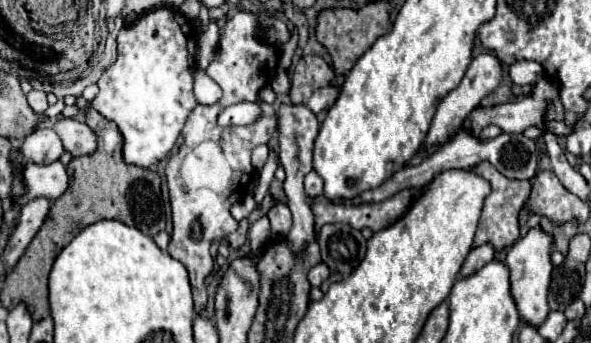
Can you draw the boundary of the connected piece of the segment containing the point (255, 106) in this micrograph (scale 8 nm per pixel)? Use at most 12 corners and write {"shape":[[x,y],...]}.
{"shape":[[261,99],[227,107],[218,124],[253,125],[261,117]]}

